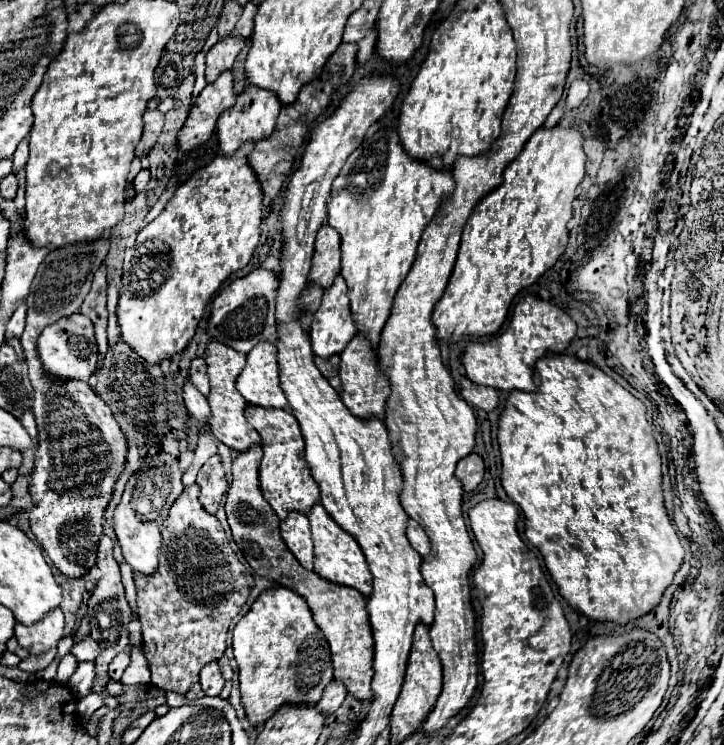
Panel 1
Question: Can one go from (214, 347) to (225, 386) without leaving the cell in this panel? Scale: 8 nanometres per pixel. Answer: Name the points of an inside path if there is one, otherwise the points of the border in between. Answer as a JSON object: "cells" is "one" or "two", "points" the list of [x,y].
{"cells":"one","points":[[220,366]]}

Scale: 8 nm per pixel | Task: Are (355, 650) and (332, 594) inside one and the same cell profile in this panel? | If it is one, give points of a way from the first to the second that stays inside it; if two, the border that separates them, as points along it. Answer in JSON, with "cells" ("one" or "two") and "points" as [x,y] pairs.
{"cells":"one","points":[[355,634]]}

